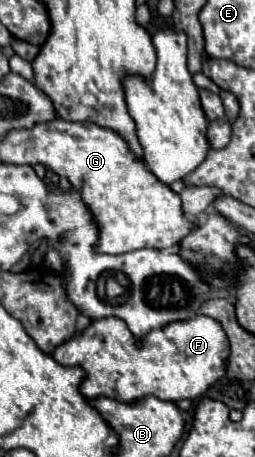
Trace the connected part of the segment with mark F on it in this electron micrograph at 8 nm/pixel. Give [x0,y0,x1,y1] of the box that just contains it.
[52,316,228,402]

